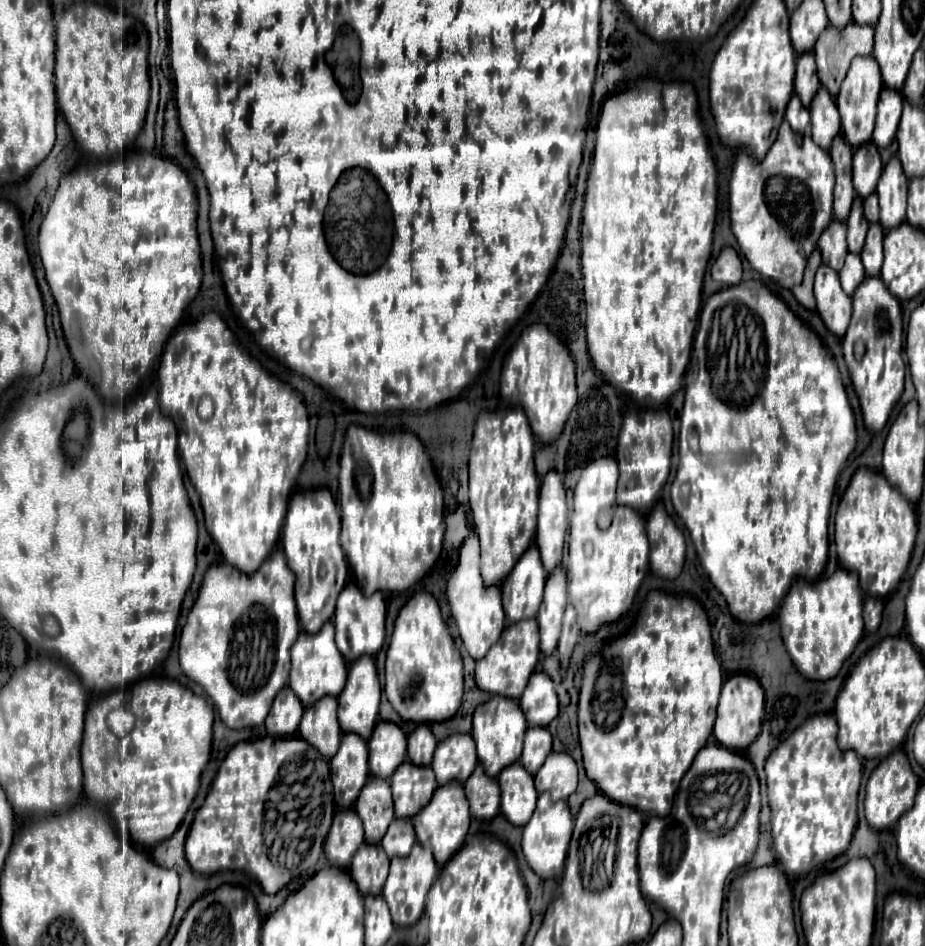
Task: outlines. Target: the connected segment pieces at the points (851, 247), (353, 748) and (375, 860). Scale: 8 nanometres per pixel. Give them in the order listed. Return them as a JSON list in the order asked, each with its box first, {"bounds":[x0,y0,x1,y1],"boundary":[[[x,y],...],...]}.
[{"bounds":[846,197,868,253],"boundary":[[[860,197],[854,199],[846,225],[848,225],[848,251],[860,253],[864,247],[866,231],[868,231],[868,221],[864,219],[864,207]]]},{"bounds":[330,735,368,809],"boundary":[[[342,735],[338,753],[330,759],[336,803],[350,809],[368,779],[368,743],[360,735]]]},{"bounds":[348,843,390,895],"boundary":[[[364,843],[364,847],[360,847],[360,851],[352,857],[348,871],[362,893],[378,895],[388,877],[388,865],[390,857],[380,845]]]}]

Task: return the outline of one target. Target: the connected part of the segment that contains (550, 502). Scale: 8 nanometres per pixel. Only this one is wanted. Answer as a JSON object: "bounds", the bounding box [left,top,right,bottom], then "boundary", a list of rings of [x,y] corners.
{"bounds":[536,471,568,571],"boundary":[[[548,471],[540,487],[540,511],[538,511],[538,531],[536,545],[542,555],[546,571],[552,571],[562,561],[564,539],[568,529],[568,507],[564,481],[556,471]]]}

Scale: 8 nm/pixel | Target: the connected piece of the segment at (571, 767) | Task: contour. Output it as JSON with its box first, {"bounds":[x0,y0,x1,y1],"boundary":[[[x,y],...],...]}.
{"bounds":[534,751,578,801],"boundary":[[[552,751],[546,757],[544,765],[538,769],[534,779],[536,779],[538,793],[550,791],[554,801],[568,799],[568,795],[576,791],[578,763],[568,751],[564,751],[564,753]]]}

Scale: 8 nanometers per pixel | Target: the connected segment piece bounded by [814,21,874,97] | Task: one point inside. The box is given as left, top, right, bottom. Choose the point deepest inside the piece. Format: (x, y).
(834, 50)

